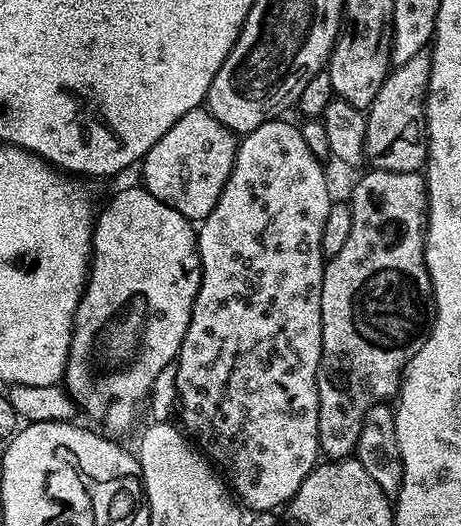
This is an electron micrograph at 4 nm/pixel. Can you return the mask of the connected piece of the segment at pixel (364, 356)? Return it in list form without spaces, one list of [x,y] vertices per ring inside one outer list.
[[[368,170],[368,175],[359,179],[359,184],[351,191],[349,206],[351,208],[351,228],[349,238],[341,253],[330,256],[323,268],[321,281],[321,345],[323,356],[319,362],[317,381],[317,397],[319,398],[319,450],[328,460],[338,461],[348,458],[358,445],[358,437],[362,432],[363,419],[367,411],[375,404],[386,404],[394,400],[399,393],[399,382],[403,379],[403,370],[408,361],[425,345],[427,333],[435,322],[435,294],[431,288],[429,269],[425,261],[423,244],[427,233],[427,181],[418,171],[376,171]]]

